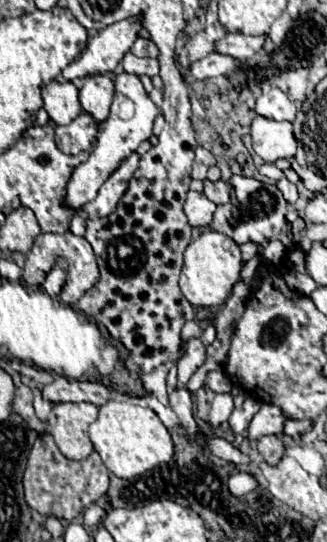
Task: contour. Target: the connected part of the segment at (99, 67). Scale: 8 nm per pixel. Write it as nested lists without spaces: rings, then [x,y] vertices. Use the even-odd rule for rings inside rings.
[[[128,17],[124,21],[104,27],[98,35],[88,39],[84,53],[62,71],[64,79],[74,81],[78,77],[114,71],[116,65],[138,39],[140,29],[142,29],[140,17]]]

